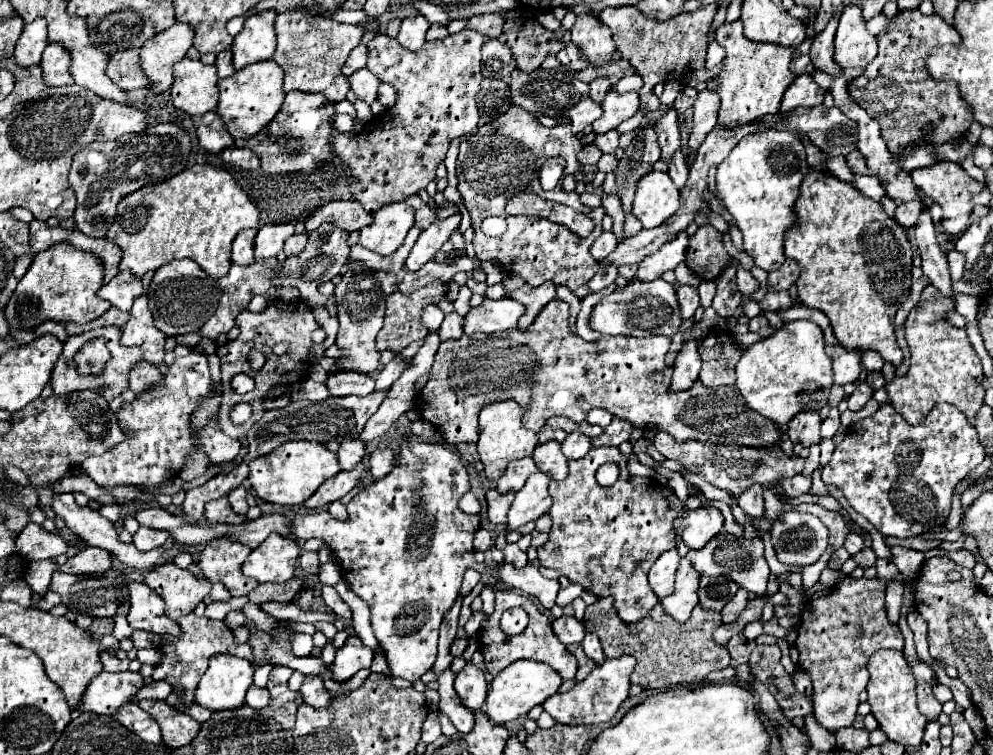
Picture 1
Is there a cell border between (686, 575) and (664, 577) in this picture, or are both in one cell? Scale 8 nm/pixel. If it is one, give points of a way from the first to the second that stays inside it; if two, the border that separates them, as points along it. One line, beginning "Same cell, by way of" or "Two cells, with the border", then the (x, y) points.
Two cells, with the border (659, 600), (669, 597), (672, 593), (674, 593), (675, 574), (678, 570), (678, 565), (680, 564), (681, 558)

